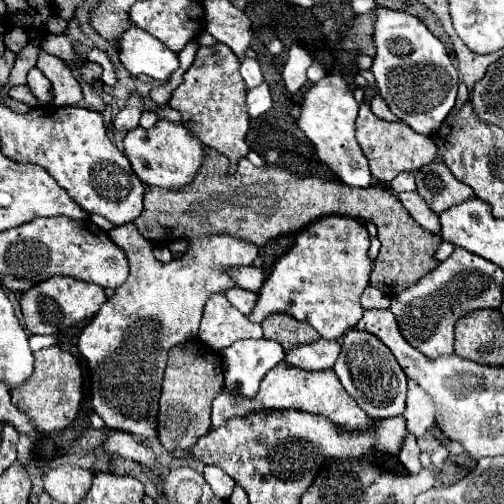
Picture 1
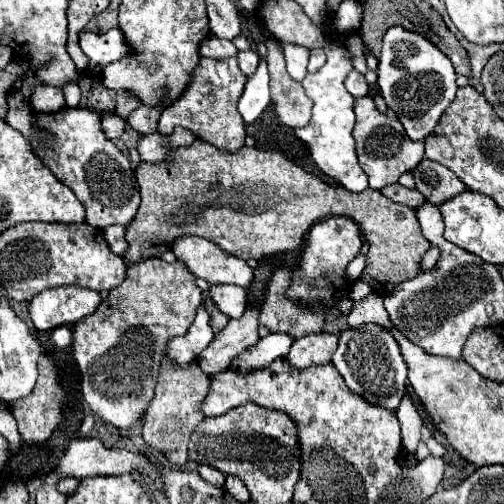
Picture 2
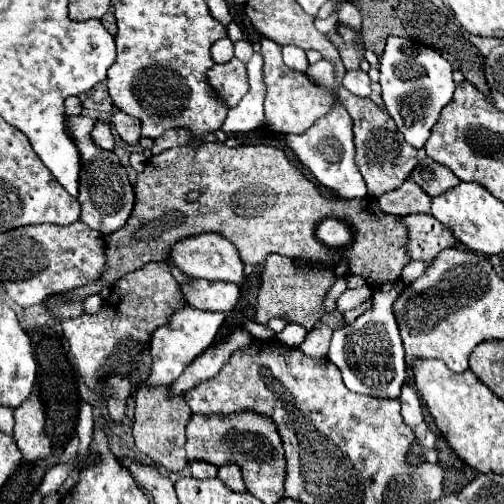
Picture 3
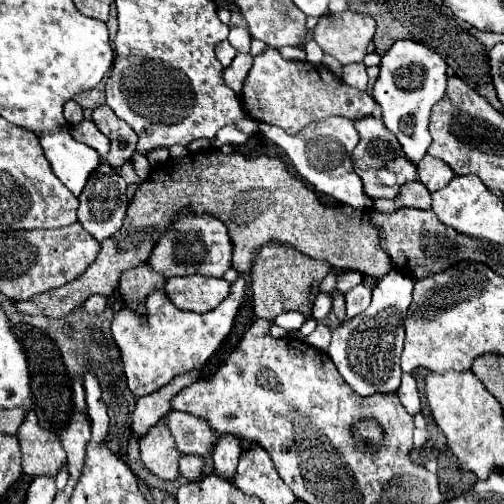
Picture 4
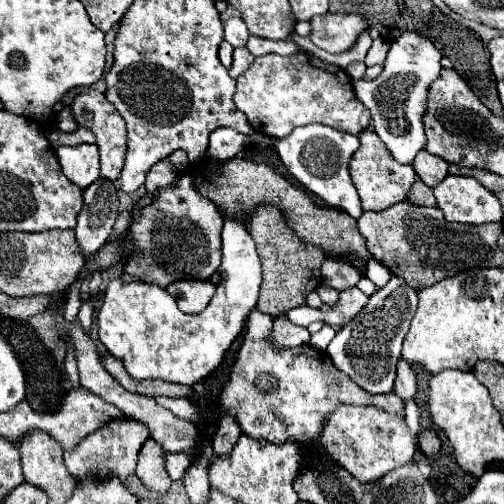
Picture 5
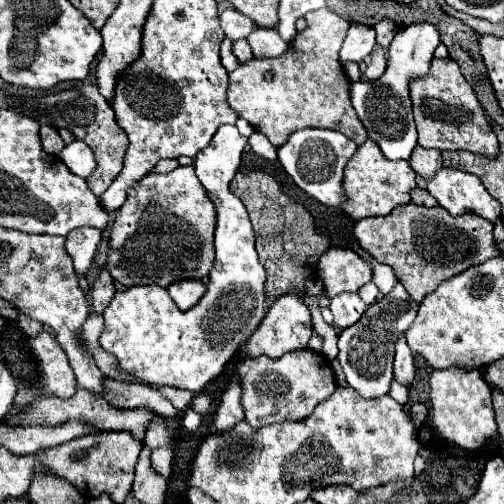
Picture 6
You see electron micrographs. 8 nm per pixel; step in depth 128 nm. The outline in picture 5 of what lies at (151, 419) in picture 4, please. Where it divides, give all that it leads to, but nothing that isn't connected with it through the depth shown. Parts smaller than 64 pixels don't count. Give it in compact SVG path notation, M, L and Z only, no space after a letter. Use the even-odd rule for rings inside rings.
M112 420L106 426L98 428L82 442L78 442L72 450L64 450L64 464L76 480L86 480L88 474L94 474L98 480L106 480L110 476L118 476L126 482L128 476L136 470L136 460L142 444L148 438L148 428L138 420Z

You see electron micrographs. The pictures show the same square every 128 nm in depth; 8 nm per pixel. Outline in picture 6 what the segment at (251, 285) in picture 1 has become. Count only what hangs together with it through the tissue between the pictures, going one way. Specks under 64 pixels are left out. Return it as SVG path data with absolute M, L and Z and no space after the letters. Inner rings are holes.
M178 166L168 174L148 172L142 180L130 186L128 198L124 206L118 210L108 240L106 270L112 274L116 282L124 284L126 288L142 284L158 284L166 288L172 282L186 278L200 280L208 276L214 264L214 224L216 224L214 204L204 192L204 186L200 184L198 176L194 174L194 166Z

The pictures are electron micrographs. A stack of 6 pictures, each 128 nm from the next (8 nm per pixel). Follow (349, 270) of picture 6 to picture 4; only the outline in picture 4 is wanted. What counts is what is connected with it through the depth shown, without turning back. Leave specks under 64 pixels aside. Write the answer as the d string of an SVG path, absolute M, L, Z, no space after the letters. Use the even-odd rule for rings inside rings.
M342 272L342 274L338 274L338 280L336 280L336 290L338 292L342 292L342 294L346 294L350 288L354 288L354 286L358 286L362 282L362 274L360 272Z

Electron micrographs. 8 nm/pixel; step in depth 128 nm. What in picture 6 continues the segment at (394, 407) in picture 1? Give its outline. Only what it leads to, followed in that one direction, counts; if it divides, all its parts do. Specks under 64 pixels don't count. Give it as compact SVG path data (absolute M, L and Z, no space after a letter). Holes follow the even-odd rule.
M398 284L392 294L384 296L384 304L372 304L364 316L350 328L342 330L338 336L338 362L344 368L348 384L364 398L380 398L388 394L392 382L392 360L394 342L398 334L404 334L414 321L418 304L408 296L408 292Z

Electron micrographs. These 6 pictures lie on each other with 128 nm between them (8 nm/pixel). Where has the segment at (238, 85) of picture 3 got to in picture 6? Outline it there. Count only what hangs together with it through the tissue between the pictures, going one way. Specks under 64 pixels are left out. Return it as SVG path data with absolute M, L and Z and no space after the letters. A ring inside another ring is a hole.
M246 38L234 42L234 54L236 54L236 58L240 60L240 64L244 64L244 62L248 62L248 60L254 58L254 56L252 56L252 50L250 50L250 44L248 44Z

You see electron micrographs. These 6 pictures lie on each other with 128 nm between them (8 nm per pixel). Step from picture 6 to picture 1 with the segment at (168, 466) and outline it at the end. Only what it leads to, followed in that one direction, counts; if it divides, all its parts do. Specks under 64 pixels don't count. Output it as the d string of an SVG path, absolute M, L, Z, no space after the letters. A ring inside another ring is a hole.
M204 466L204 478L206 482L210 484L210 488L214 490L214 494L220 498L220 500L228 500L232 490L234 490L234 480L224 472L220 470L218 466Z

